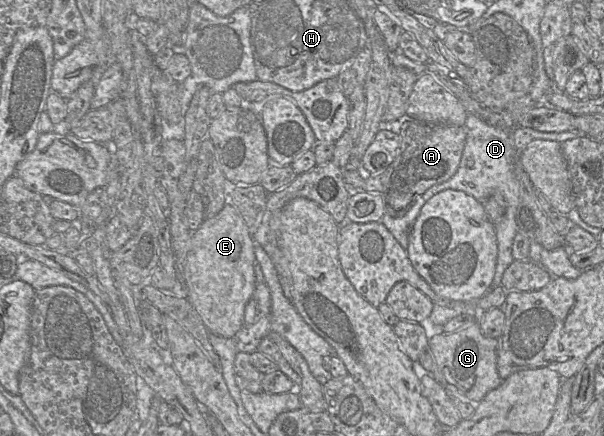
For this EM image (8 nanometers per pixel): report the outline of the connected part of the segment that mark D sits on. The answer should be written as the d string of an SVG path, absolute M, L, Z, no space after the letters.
M468 113L464 126L467 128L467 138L460 165L454 176L444 183L432 186L419 196L403 217L393 217L389 214L384 214L380 222L393 234L401 246L406 249L412 225L422 206L438 192L446 189L460 190L473 196L481 203L495 192L502 193L507 202L507 209L501 221L495 224L498 256L492 284L492 287L498 287L501 286L504 271L515 260L512 256L512 243L518 234L515 216L520 199L520 184L515 175L515 160L519 152L534 140L550 140L562 143L567 140L583 137L584 134L580 131L541 132L526 127L515 127L513 129L497 128L472 113Z

